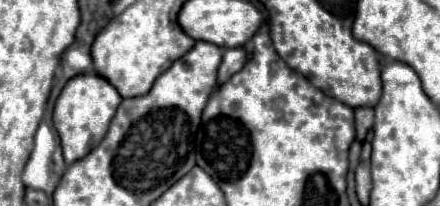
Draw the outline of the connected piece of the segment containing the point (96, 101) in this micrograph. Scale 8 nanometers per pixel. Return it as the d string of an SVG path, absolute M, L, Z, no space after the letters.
M80 74L66 82L66 86L62 88L62 92L54 104L52 122L60 136L64 160L68 166L72 162L84 158L84 154L88 154L88 150L92 150L92 146L98 146L102 142L120 102L122 102L122 96L118 94L118 90L98 74Z

